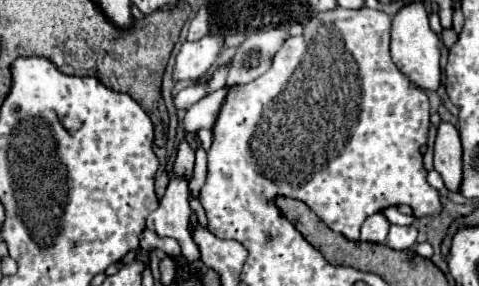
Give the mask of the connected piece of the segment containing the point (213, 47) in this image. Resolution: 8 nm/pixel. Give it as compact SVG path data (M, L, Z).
M207 35L193 43L189 41L183 43L181 51L175 57L173 81L185 81L185 79L197 81L213 65L221 47L223 47L223 41L215 35Z

